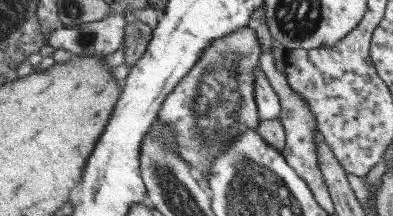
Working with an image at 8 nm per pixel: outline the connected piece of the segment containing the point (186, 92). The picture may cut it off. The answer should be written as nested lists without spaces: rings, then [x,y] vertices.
[[[249,25],[233,35],[219,38],[205,49],[201,60],[165,98],[157,119],[173,127],[175,144],[171,142],[169,147],[175,145],[196,174],[209,178],[217,155],[247,129],[259,129],[261,126],[255,92],[257,67],[261,66],[263,52],[261,39]]]

